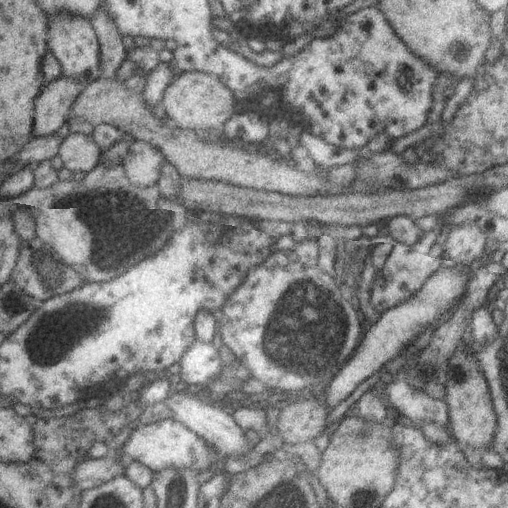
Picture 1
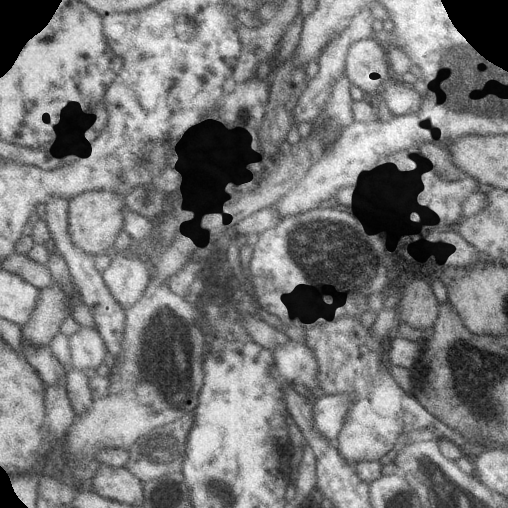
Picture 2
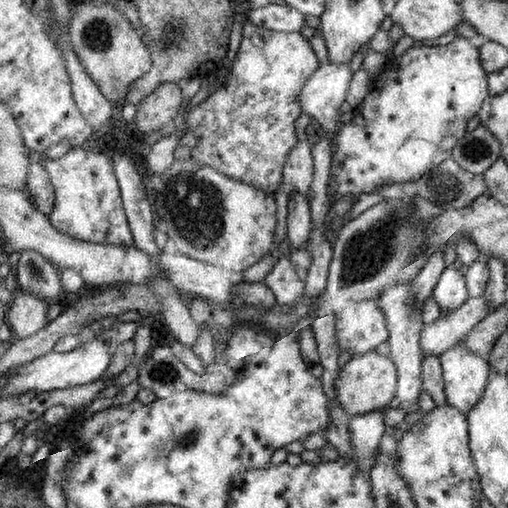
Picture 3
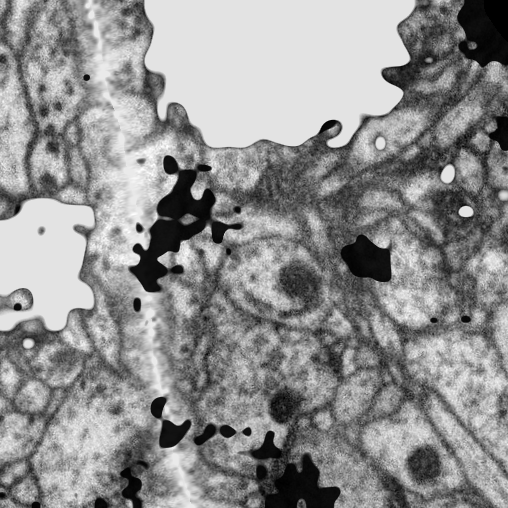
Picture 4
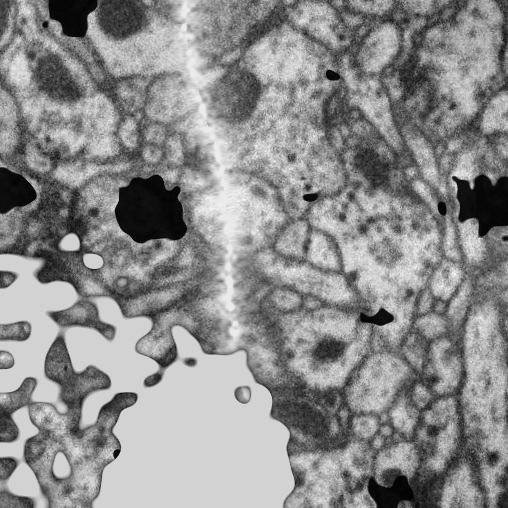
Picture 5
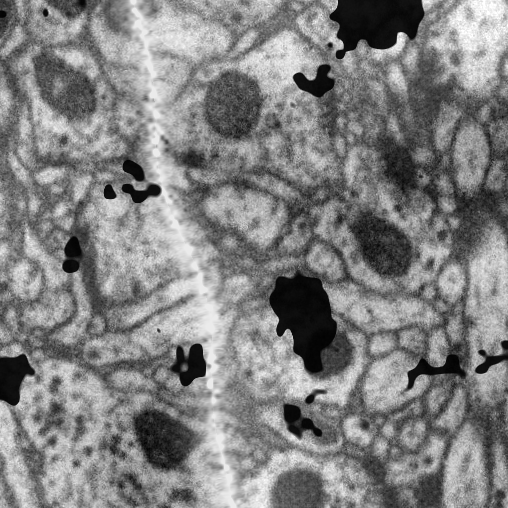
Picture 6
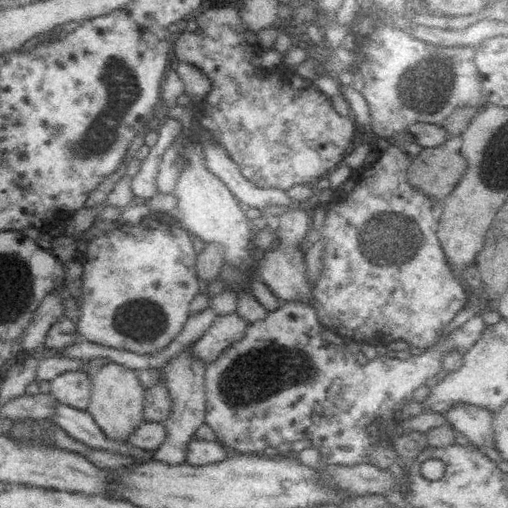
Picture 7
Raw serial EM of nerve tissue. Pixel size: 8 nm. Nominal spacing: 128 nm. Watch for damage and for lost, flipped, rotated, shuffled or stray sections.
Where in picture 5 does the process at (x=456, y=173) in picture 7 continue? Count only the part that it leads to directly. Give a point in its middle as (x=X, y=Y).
(x=170, y=100)

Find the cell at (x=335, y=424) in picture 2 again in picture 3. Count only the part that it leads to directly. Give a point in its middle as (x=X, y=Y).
(x=327, y=88)

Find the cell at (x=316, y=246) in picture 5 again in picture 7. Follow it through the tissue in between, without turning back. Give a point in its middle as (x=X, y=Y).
(x=226, y=330)

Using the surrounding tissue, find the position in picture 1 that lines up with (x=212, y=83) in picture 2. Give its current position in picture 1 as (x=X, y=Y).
(x=368, y=130)

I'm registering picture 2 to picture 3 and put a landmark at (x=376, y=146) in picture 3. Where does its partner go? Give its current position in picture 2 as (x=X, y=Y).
(x=238, y=429)

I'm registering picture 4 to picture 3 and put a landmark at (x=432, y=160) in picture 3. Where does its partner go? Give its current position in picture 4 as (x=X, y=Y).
(x=80, y=386)

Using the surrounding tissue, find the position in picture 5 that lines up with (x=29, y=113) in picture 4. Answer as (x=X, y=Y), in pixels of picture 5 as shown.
(x=459, y=422)

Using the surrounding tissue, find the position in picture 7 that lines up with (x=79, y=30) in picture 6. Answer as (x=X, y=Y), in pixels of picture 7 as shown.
(x=495, y=92)

